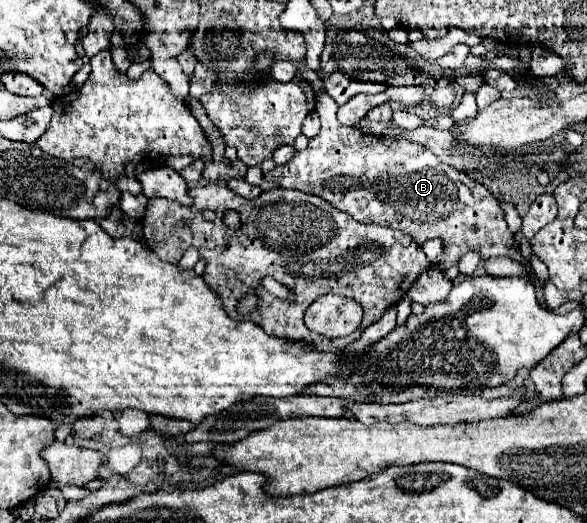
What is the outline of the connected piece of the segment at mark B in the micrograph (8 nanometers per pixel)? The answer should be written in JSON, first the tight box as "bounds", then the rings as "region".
{"bounds":[264,93,528,271],"region":[[[320,93],[316,97],[316,113],[324,113],[324,117],[320,119],[322,131],[312,137],[308,147],[300,151],[288,165],[280,165],[272,173],[264,173],[264,177],[280,185],[282,189],[296,189],[302,193],[318,195],[330,201],[336,209],[350,213],[356,221],[376,223],[402,231],[404,235],[410,235],[410,239],[414,239],[418,247],[422,247],[430,239],[440,239],[444,243],[444,253],[438,257],[438,265],[442,267],[442,271],[458,265],[460,257],[468,251],[476,251],[482,259],[508,257],[524,265],[528,271],[528,263],[524,261],[522,253],[512,251],[514,233],[508,229],[496,197],[484,185],[470,177],[466,181],[466,173],[460,173],[454,167],[438,161],[436,155],[420,143],[394,137],[372,137],[354,127],[340,125],[336,119],[336,109],[338,105],[334,103],[334,99],[326,93]]]}

